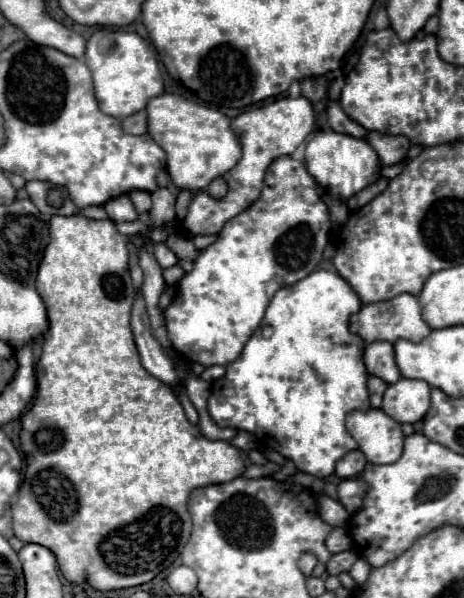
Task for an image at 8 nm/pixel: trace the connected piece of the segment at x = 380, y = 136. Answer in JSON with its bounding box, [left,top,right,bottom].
[367,131,411,165]

